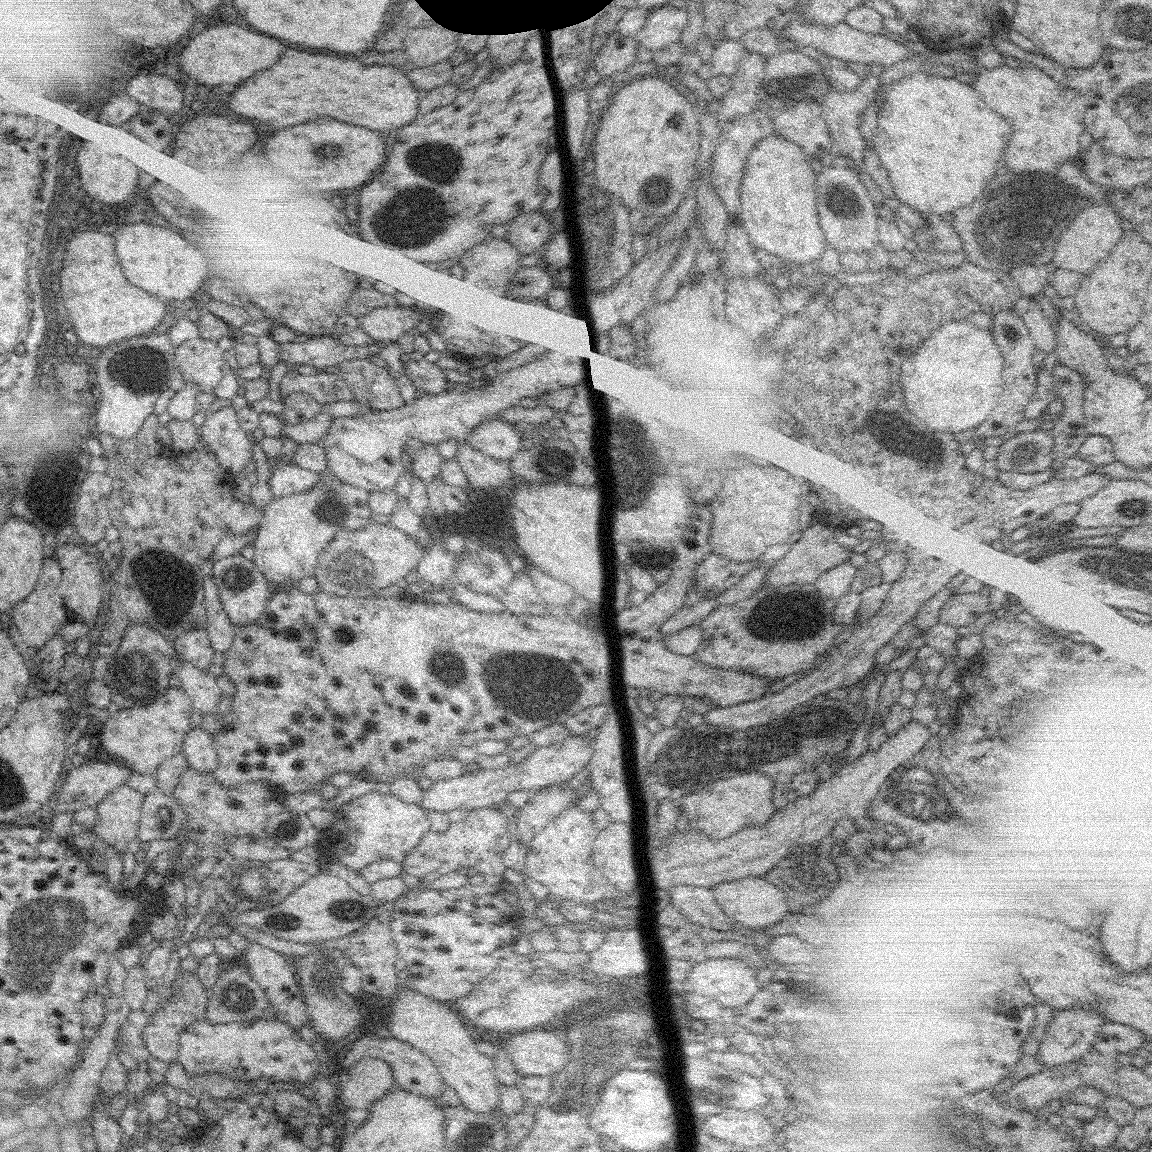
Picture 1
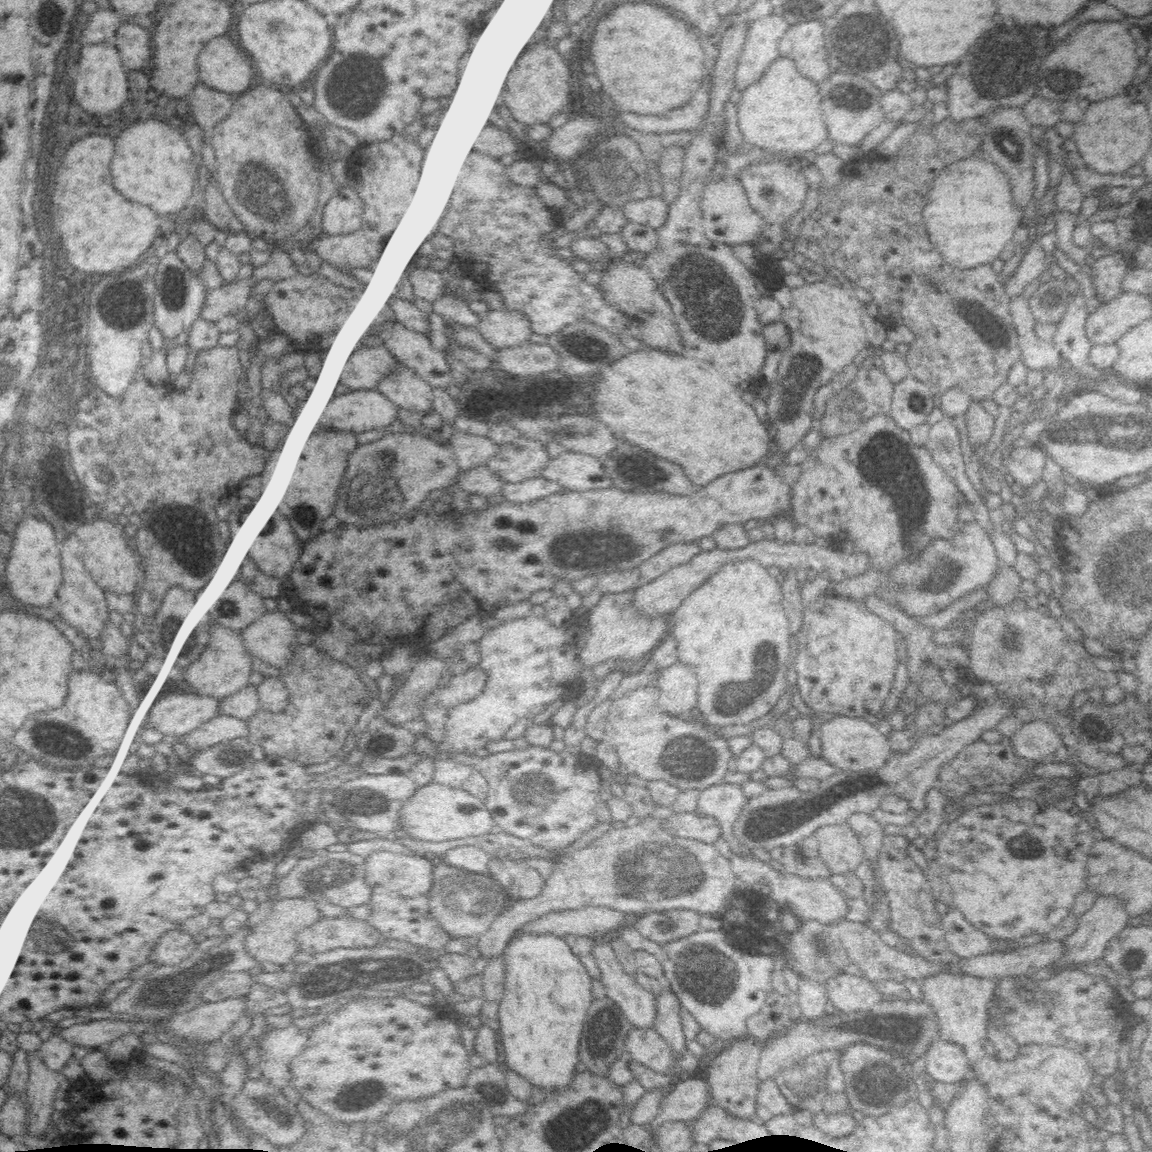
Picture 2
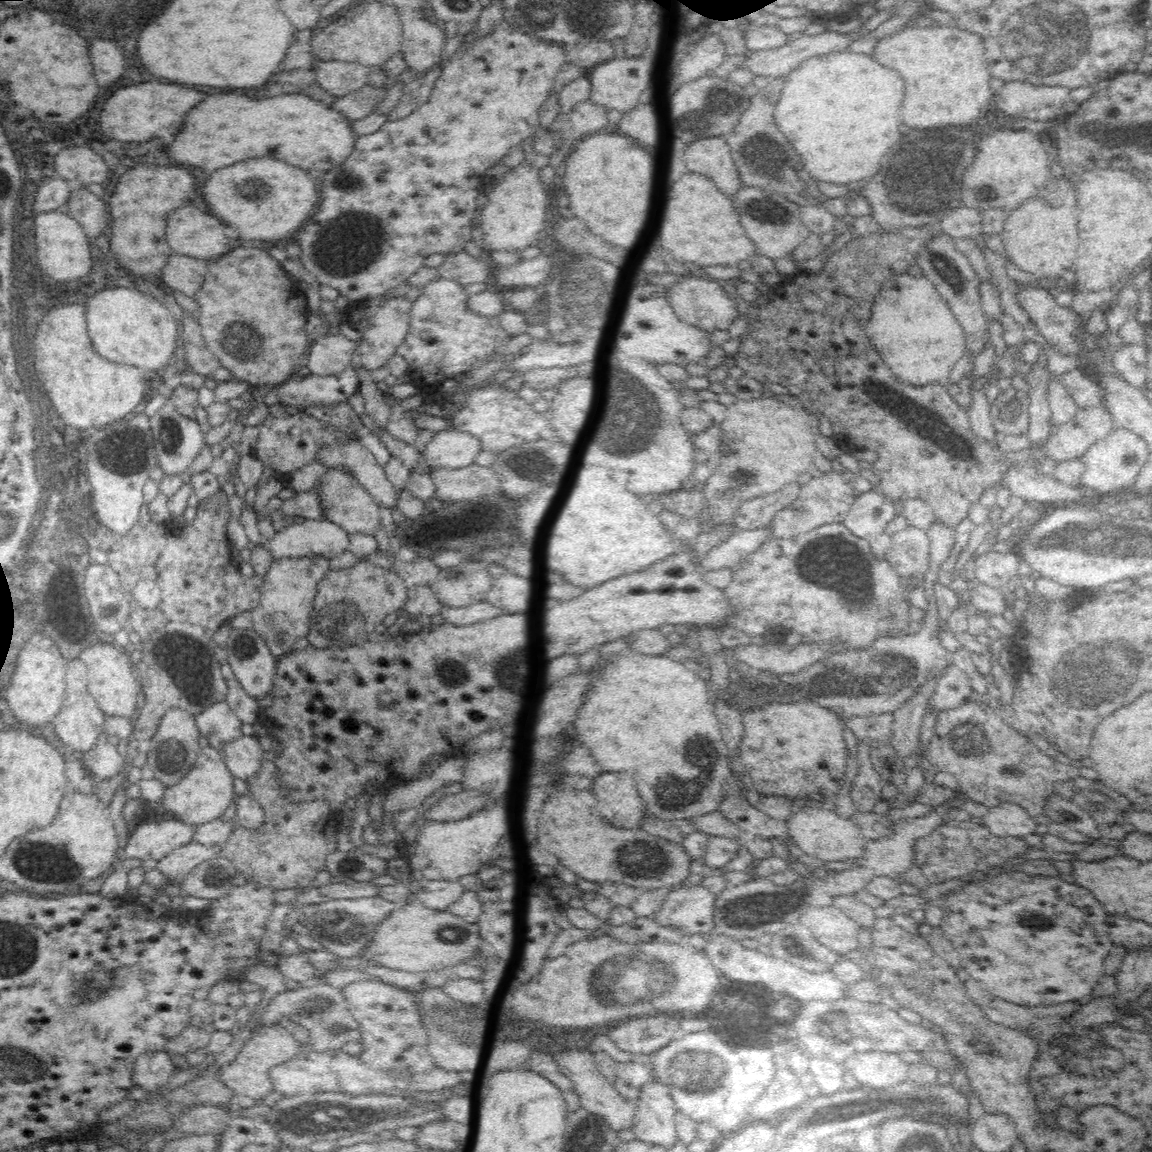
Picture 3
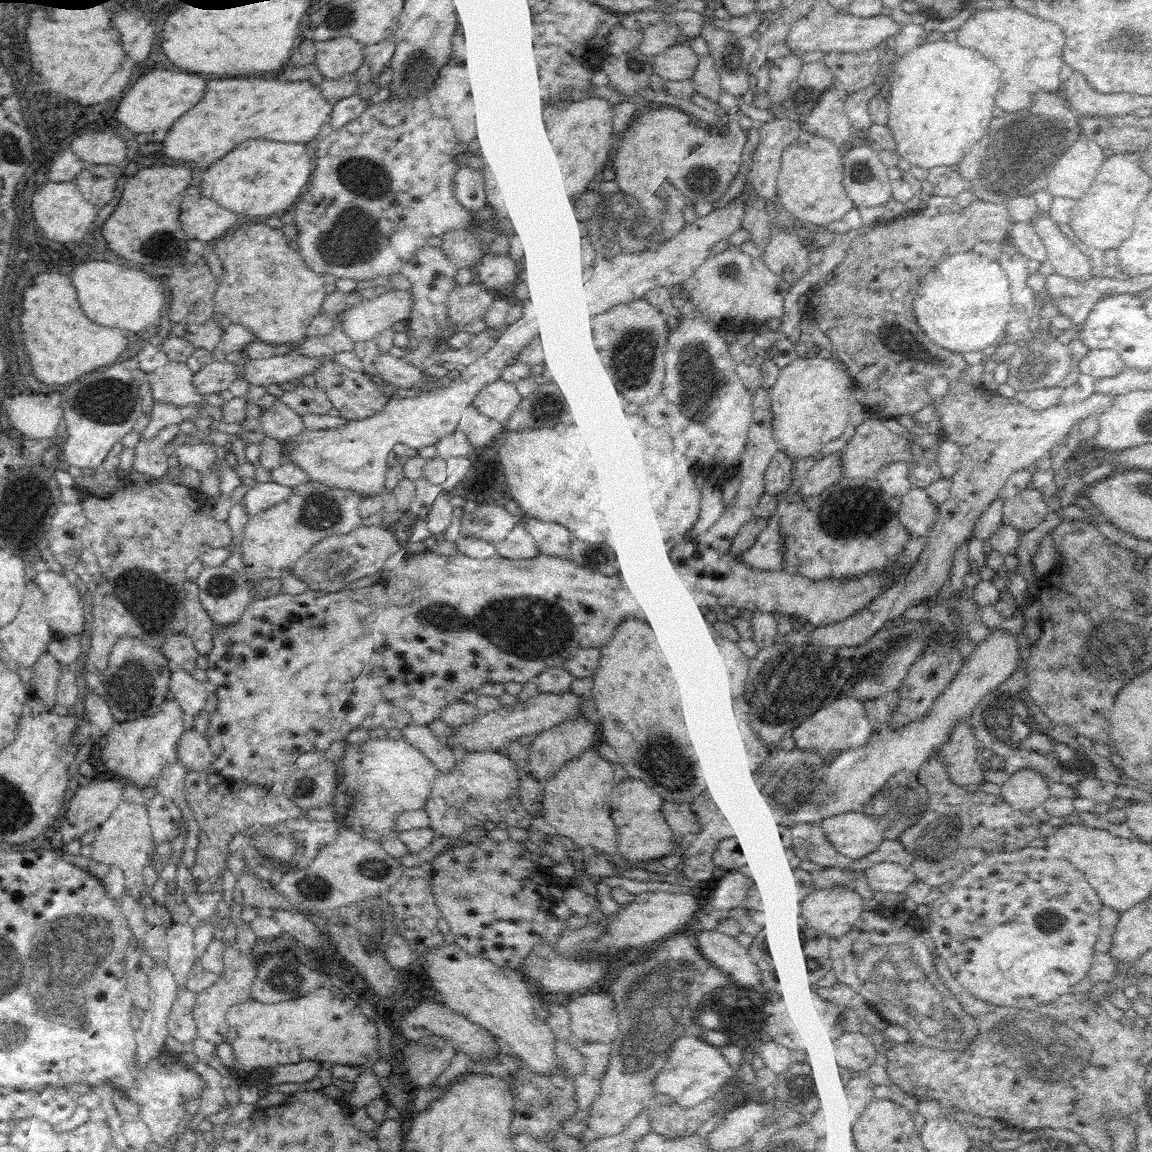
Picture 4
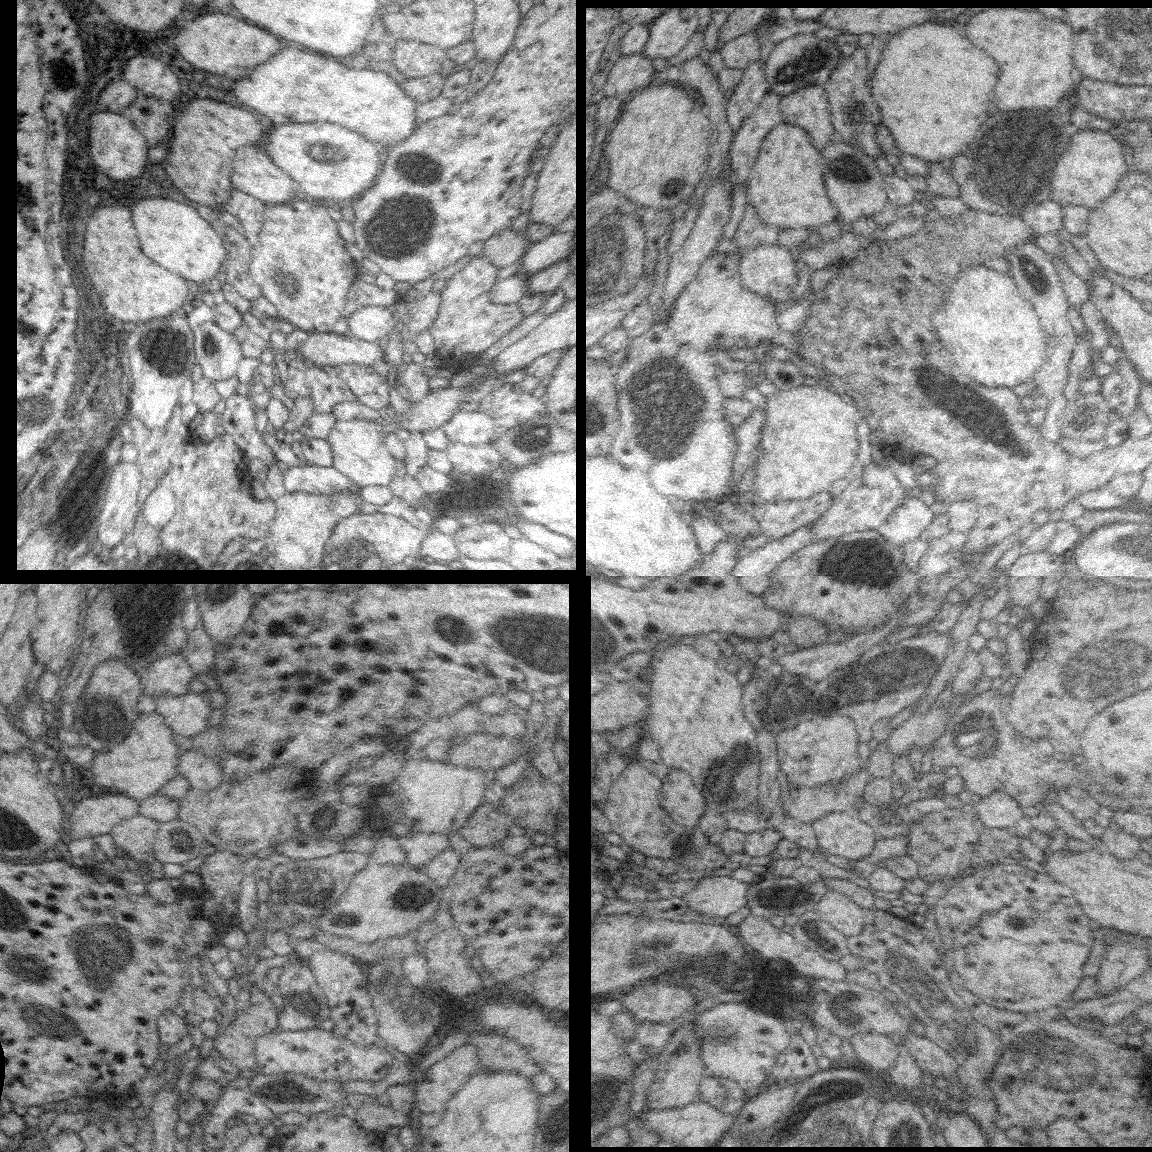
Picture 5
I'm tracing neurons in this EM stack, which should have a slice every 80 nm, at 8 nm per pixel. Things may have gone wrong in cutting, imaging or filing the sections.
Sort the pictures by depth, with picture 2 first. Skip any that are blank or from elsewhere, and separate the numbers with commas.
2, 3, 5, 1, 4

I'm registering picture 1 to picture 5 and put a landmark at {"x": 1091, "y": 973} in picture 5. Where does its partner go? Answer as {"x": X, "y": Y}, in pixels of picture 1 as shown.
{"x": 1023, "y": 1056}

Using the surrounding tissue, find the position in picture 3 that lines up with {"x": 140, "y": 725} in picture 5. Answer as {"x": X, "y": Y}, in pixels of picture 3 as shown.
{"x": 203, "y": 758}

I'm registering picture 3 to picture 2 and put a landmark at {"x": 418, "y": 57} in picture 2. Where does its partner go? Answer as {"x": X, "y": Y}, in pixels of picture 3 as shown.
{"x": 424, "y": 212}

